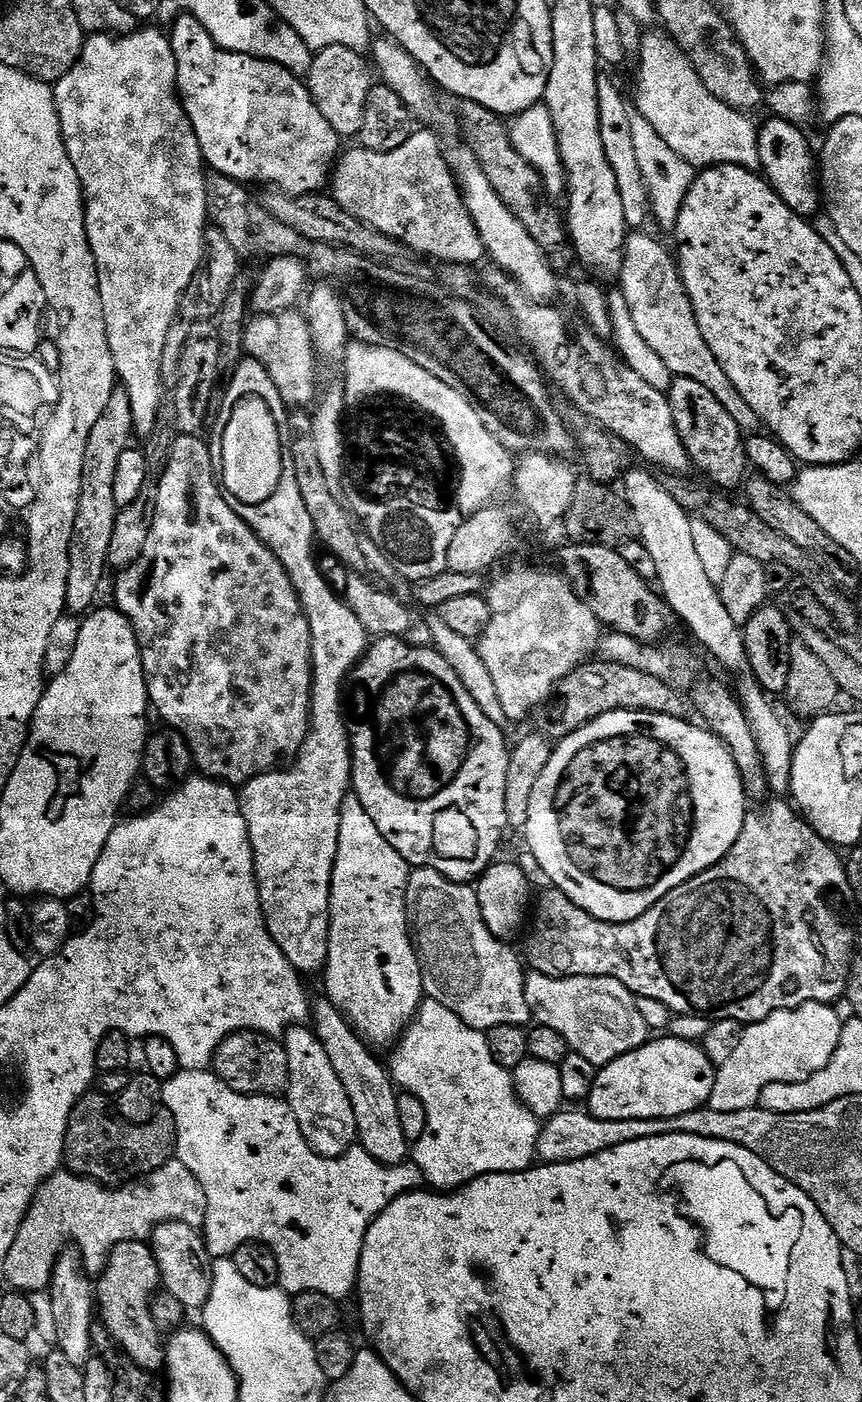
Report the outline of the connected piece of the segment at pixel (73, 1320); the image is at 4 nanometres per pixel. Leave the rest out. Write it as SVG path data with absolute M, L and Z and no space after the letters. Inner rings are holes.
M64 1249L56 1260L52 1281L48 1293L53 1303L54 1322L57 1323L57 1349L66 1354L74 1365L80 1367L88 1363L93 1353L92 1330L94 1327L95 1308L94 1288L91 1279L84 1271L84 1261L79 1249Z

